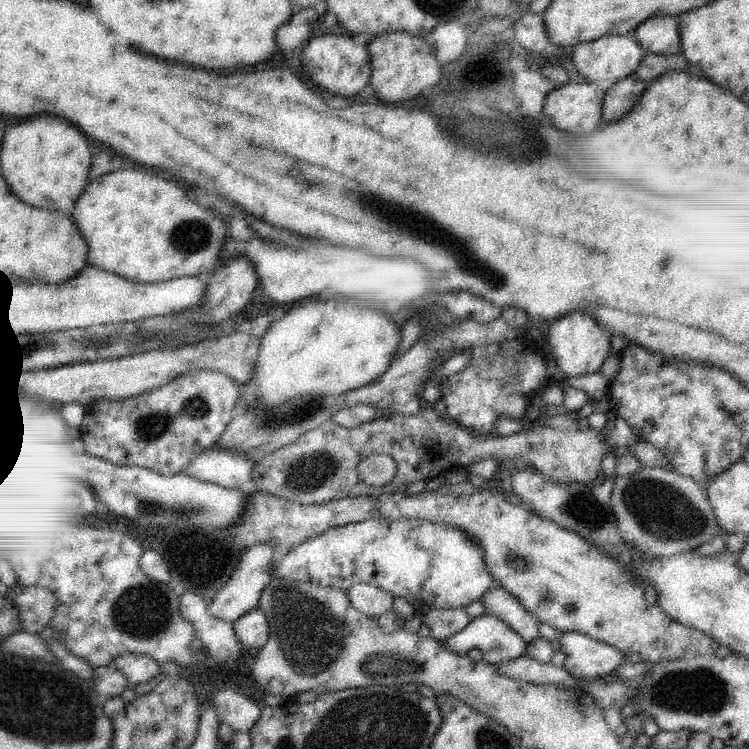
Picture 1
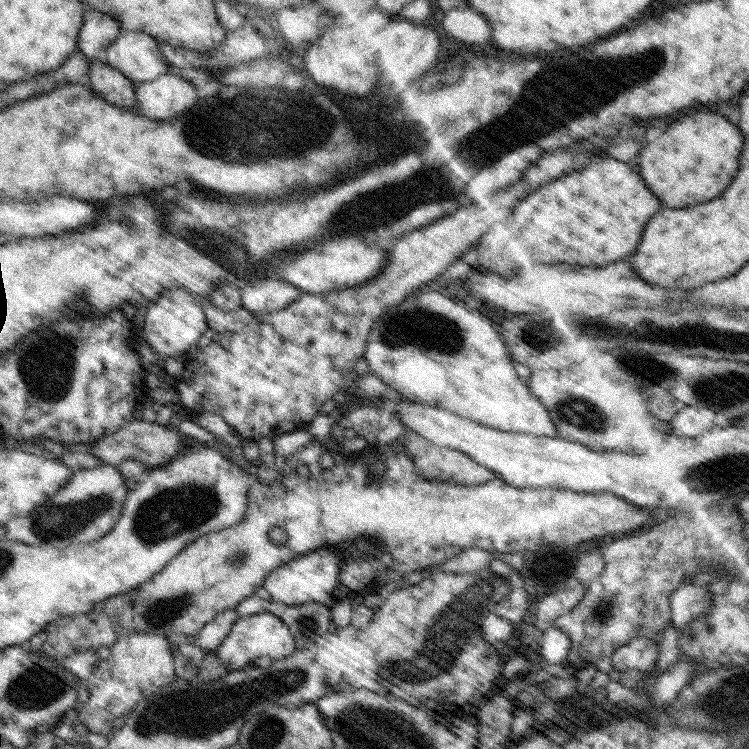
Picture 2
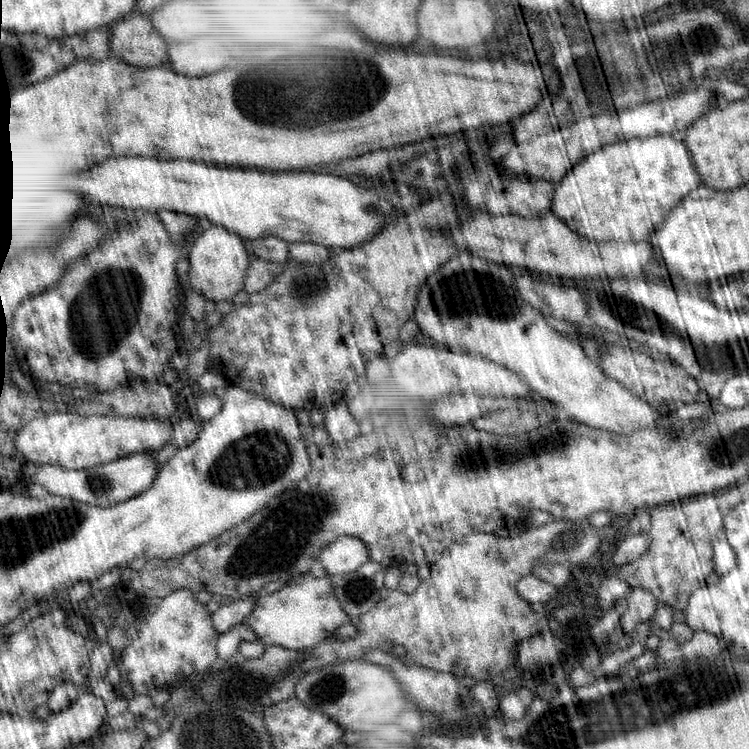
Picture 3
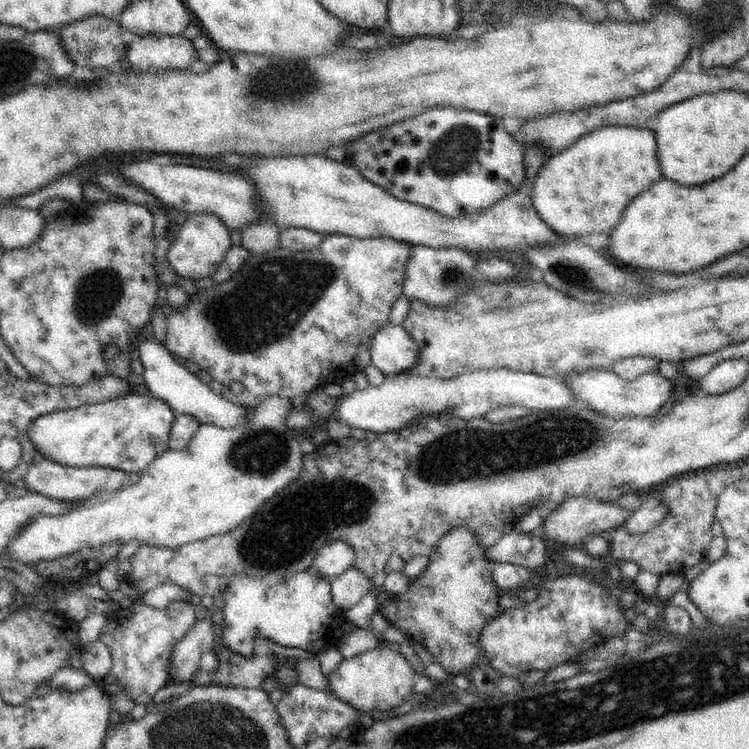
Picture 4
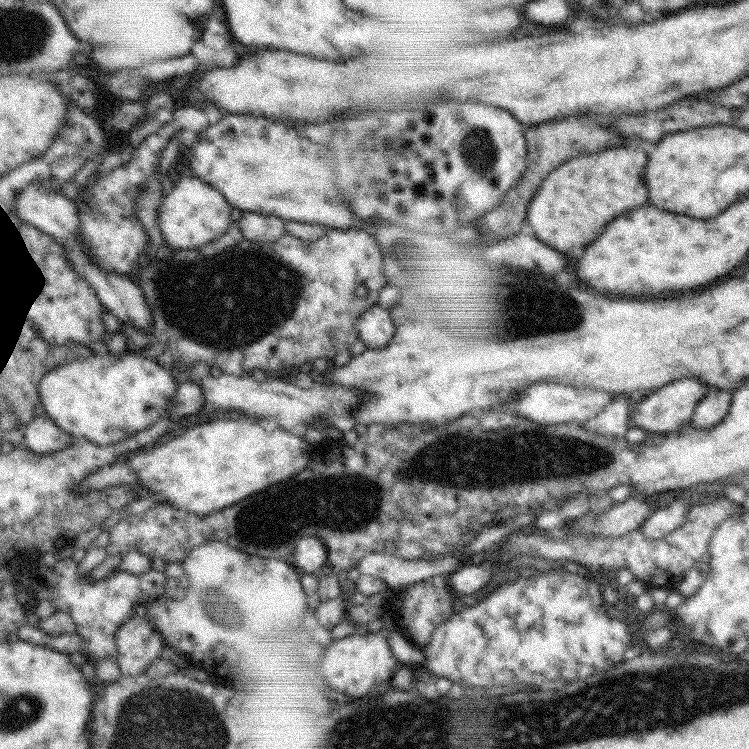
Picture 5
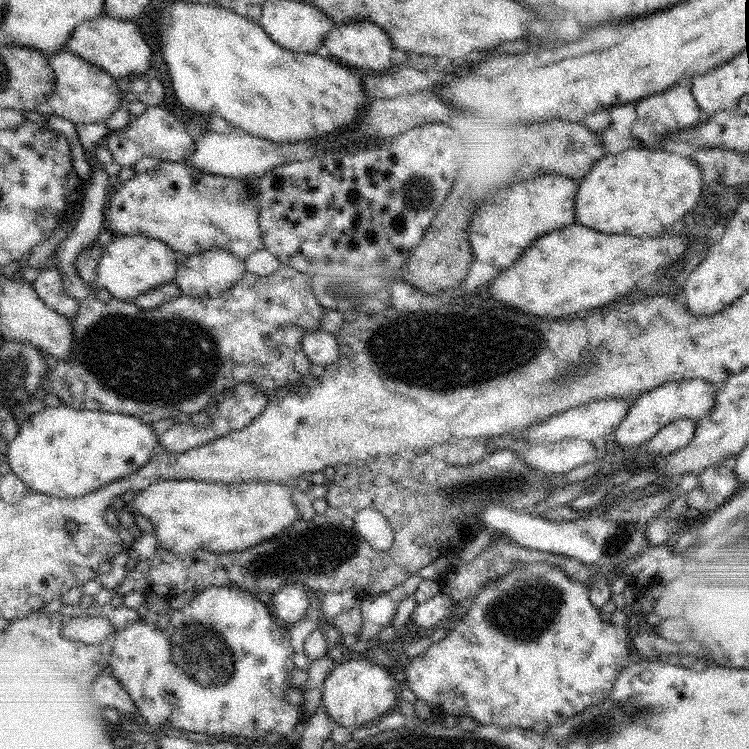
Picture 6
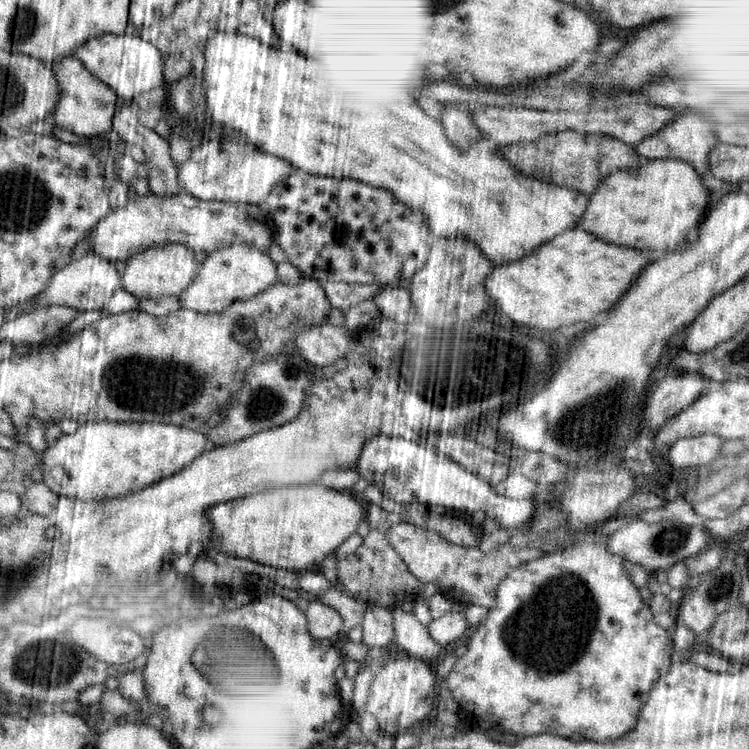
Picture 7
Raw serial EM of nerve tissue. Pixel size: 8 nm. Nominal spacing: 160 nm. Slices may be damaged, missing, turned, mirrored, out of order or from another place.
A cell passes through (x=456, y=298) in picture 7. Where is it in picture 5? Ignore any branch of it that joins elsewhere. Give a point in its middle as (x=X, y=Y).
(x=550, y=146)

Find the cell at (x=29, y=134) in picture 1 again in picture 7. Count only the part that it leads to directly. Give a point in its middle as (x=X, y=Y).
(x=655, y=206)

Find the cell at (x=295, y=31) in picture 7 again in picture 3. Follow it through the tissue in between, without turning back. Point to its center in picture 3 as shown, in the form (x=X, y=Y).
(x=387, y=15)

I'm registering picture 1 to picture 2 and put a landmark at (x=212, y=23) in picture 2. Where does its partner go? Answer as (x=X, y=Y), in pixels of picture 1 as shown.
(x=539, y=19)

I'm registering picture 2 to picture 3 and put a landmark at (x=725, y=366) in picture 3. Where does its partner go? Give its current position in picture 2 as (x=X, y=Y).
(x=670, y=389)

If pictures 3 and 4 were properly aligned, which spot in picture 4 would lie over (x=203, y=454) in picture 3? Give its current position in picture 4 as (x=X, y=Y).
(x=192, y=458)

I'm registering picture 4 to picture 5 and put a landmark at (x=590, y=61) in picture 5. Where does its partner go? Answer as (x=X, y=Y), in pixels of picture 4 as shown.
(x=570, y=42)

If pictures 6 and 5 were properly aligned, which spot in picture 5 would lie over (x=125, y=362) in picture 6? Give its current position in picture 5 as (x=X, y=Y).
(x=165, y=299)

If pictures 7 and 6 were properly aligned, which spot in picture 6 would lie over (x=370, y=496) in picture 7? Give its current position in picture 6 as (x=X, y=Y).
(x=337, y=479)

